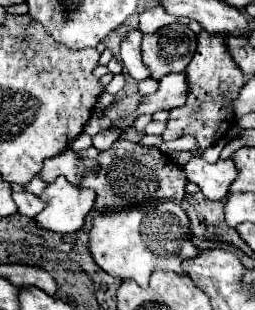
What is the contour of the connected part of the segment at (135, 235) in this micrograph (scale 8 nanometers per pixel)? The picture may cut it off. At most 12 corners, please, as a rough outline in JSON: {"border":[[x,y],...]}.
{"border":[[175,201],[95,215],[89,251],[141,287],[201,253]]}

